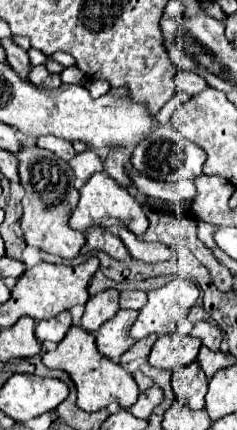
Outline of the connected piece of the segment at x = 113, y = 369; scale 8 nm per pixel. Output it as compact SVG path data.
M72 326L66 332L66 336L58 342L58 348L42 356L42 362L46 368L64 370L72 378L76 386L76 404L84 412L98 412L112 402L118 402L120 408L126 410L138 398L138 386L134 378L122 368L122 364L106 360L106 356L98 352L94 336L90 332L84 332L80 326Z

